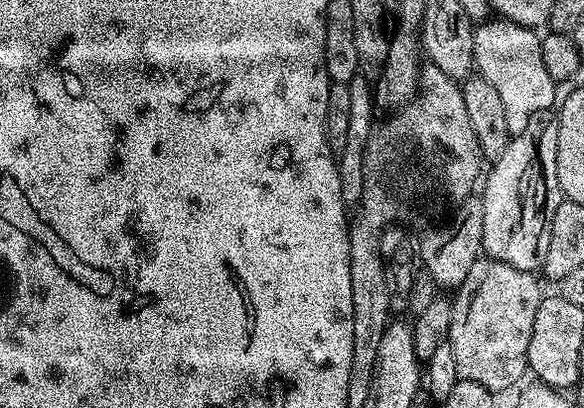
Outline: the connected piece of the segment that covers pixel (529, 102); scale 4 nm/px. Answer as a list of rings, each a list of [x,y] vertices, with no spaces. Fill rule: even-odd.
[[[503,19],[490,20],[477,24],[472,34],[474,65],[479,76],[484,77],[486,83],[494,87],[494,91],[498,91],[498,99],[502,99],[502,107],[506,107],[506,127],[509,134],[515,135],[526,131],[526,123],[530,123],[530,115],[538,115],[538,111],[543,109],[552,109],[556,82],[550,79],[546,67],[542,64],[541,34],[535,28]]]

